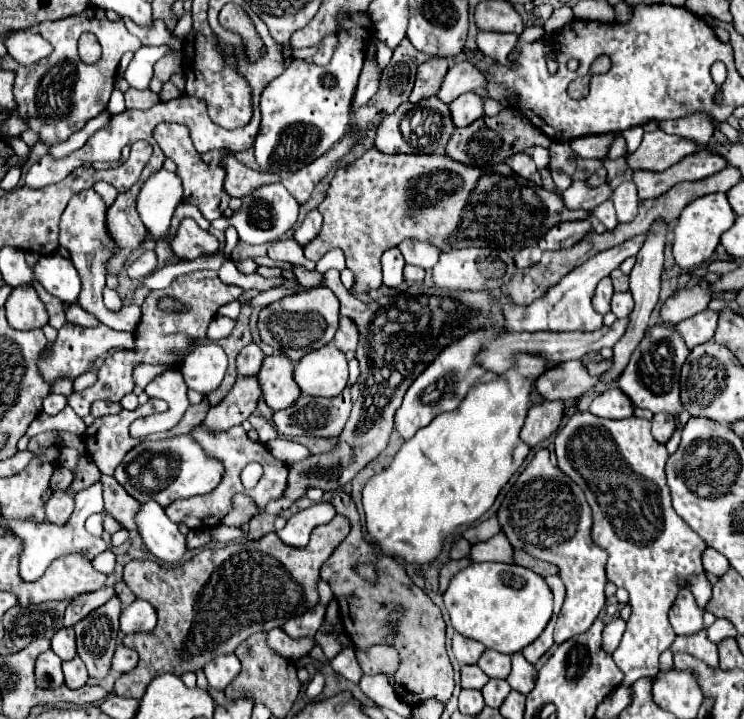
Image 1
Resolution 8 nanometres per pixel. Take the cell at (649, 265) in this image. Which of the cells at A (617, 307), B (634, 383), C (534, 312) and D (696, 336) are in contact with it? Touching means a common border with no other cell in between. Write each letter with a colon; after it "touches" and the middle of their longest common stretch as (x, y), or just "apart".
A: touches (633, 302)
B: touches (632, 352)
C: touches (644, 242)
D: apart

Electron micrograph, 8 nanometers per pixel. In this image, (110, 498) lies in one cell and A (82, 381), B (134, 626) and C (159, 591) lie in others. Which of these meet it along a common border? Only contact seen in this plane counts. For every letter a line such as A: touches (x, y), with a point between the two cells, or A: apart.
A: apart
B: apart
C: apart

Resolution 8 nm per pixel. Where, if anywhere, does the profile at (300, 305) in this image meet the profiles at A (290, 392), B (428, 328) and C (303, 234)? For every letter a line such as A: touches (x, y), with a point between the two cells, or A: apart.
A: touches (286, 356)
B: touches (334, 294)
C: apart

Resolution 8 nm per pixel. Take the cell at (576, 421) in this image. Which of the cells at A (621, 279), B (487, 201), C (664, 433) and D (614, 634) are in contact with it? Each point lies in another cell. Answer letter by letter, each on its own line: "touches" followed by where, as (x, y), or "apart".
A: apart
B: apart
C: touches (653, 436)
D: touches (622, 636)

